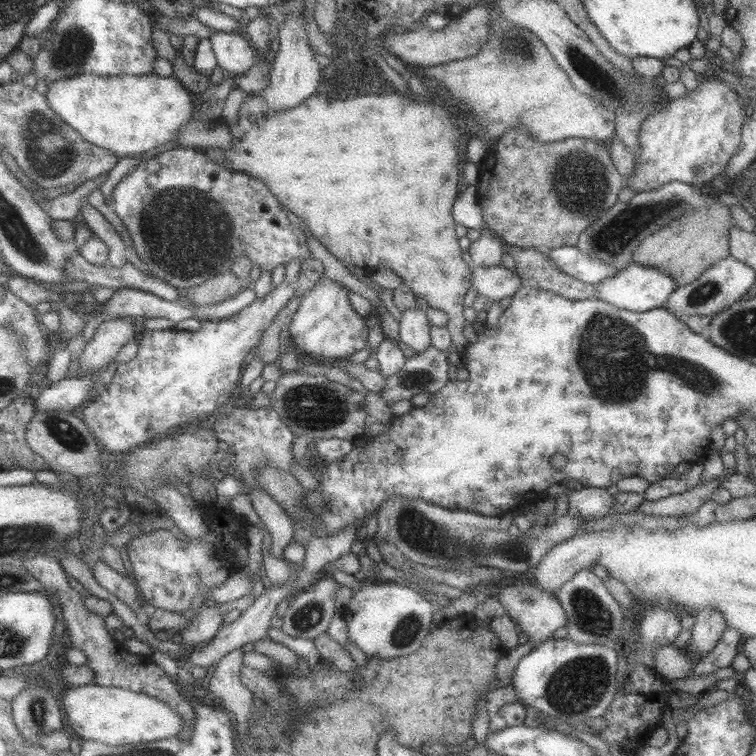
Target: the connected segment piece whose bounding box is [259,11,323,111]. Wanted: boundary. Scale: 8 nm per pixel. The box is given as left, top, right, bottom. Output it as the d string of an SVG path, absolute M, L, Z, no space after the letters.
M305 11L297 14L285 15L282 27L276 33L280 48L273 56L274 67L271 73L271 84L259 95L266 98L269 106L274 111L286 111L298 107L306 102L310 96L317 92L323 78L323 67L315 58L315 50L309 42L309 30L307 30L307 16Z

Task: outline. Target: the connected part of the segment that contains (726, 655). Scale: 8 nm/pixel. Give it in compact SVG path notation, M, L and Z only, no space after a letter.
M726 629L713 651L695 662L695 666L693 666L693 670L690 671L688 677L709 676L716 670L729 667L733 658L739 652L744 639L745 637L741 633L737 633L733 629Z

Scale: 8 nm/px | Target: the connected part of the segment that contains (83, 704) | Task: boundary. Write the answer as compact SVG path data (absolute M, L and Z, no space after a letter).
M89 684L66 690L63 705L68 724L84 740L111 746L173 739L184 727L184 718L167 703L133 689Z

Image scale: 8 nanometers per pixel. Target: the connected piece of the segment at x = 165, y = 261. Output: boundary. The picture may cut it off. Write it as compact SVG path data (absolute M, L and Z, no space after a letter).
M190 147L175 148L174 150L169 150L158 153L152 160L147 160L145 162L139 162L131 173L127 174L125 178L115 186L112 196L112 204L110 207L114 210L115 214L119 217L121 222L127 228L128 233L134 243L134 247L137 250L141 260L147 264L151 272L157 274L162 280L165 280L169 285L179 288L179 290L188 290L192 287L197 287L205 281L211 278L225 273L227 270L231 270L232 266L236 263L236 260L248 254L248 257L253 261L255 266L258 266L262 272L265 270L270 270L271 273L277 266L286 266L292 260L300 258L306 261L311 257L311 248L309 248L309 240L307 240L307 235L302 229L299 229L295 225L292 216L289 215L285 209L282 208L279 199L271 192L271 189L267 187L267 183L255 179L247 175L246 173L237 172L235 173L231 169L223 168L223 166L217 166L215 162L209 160L209 158L202 152L202 150L194 149Z

